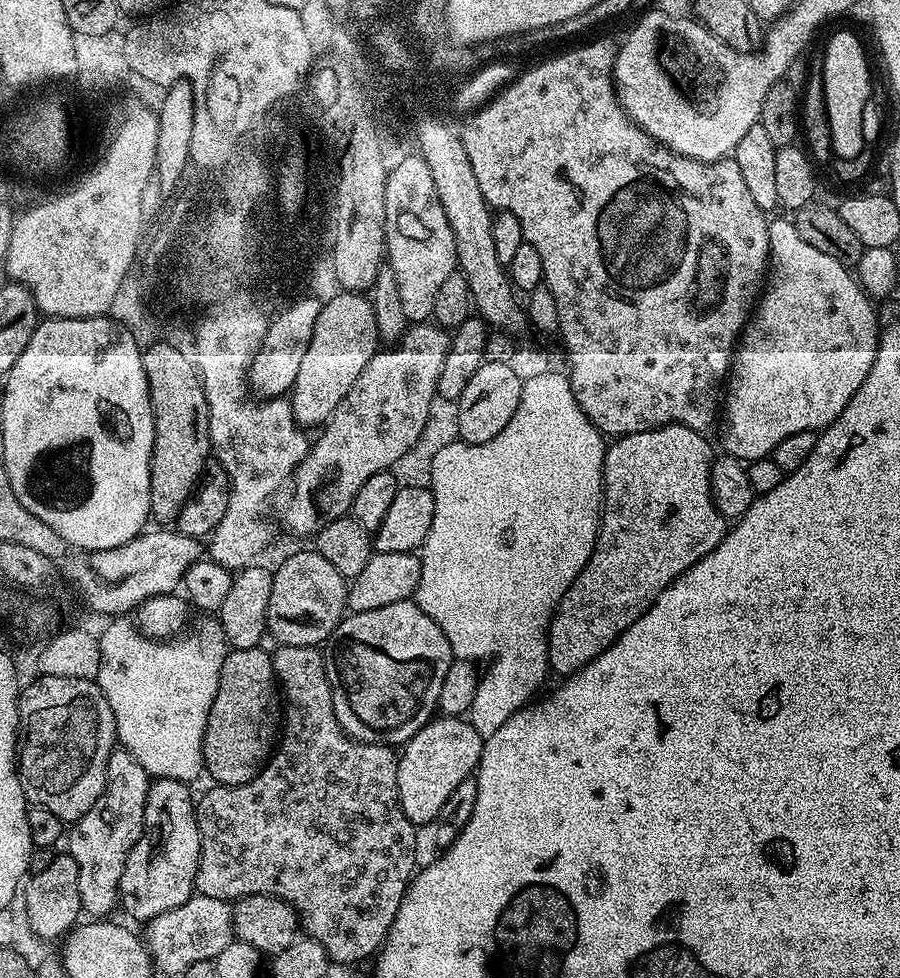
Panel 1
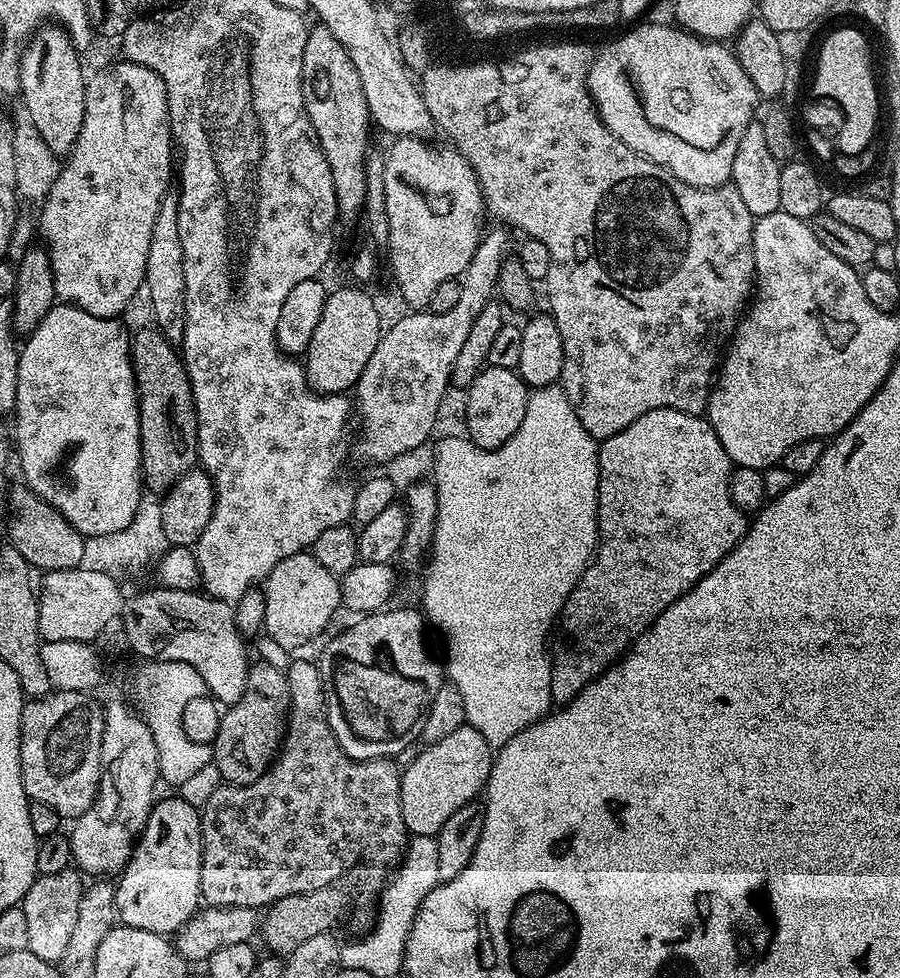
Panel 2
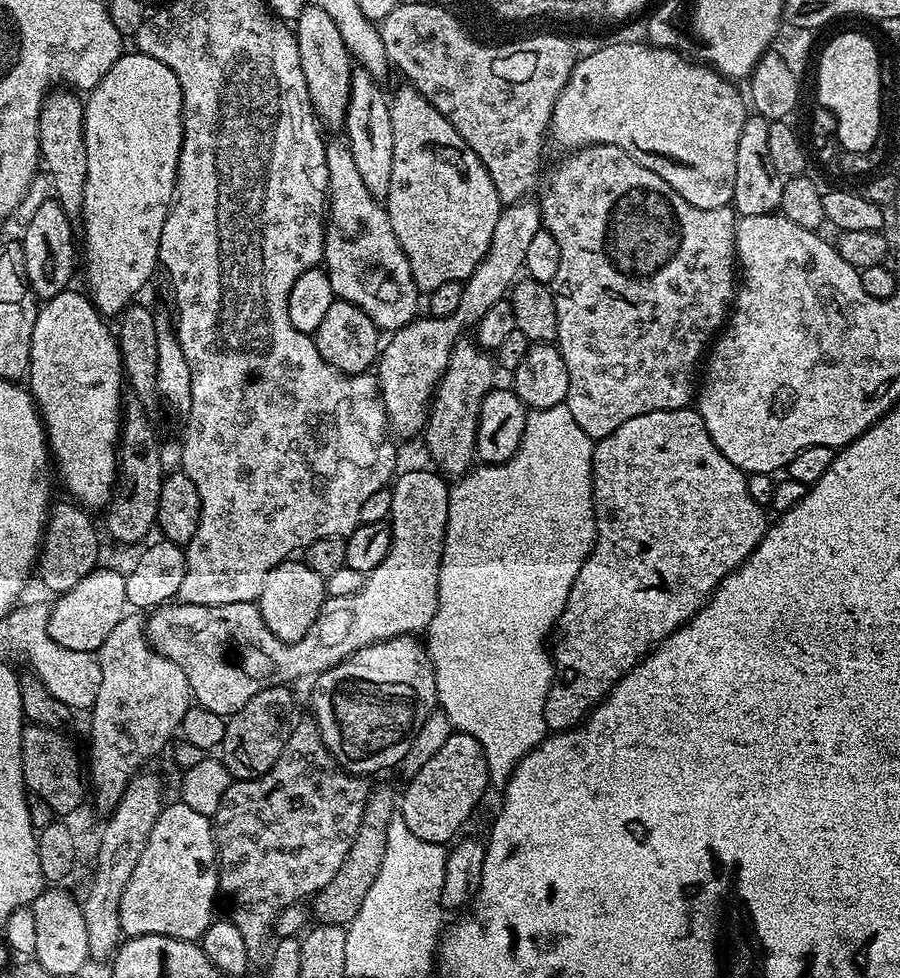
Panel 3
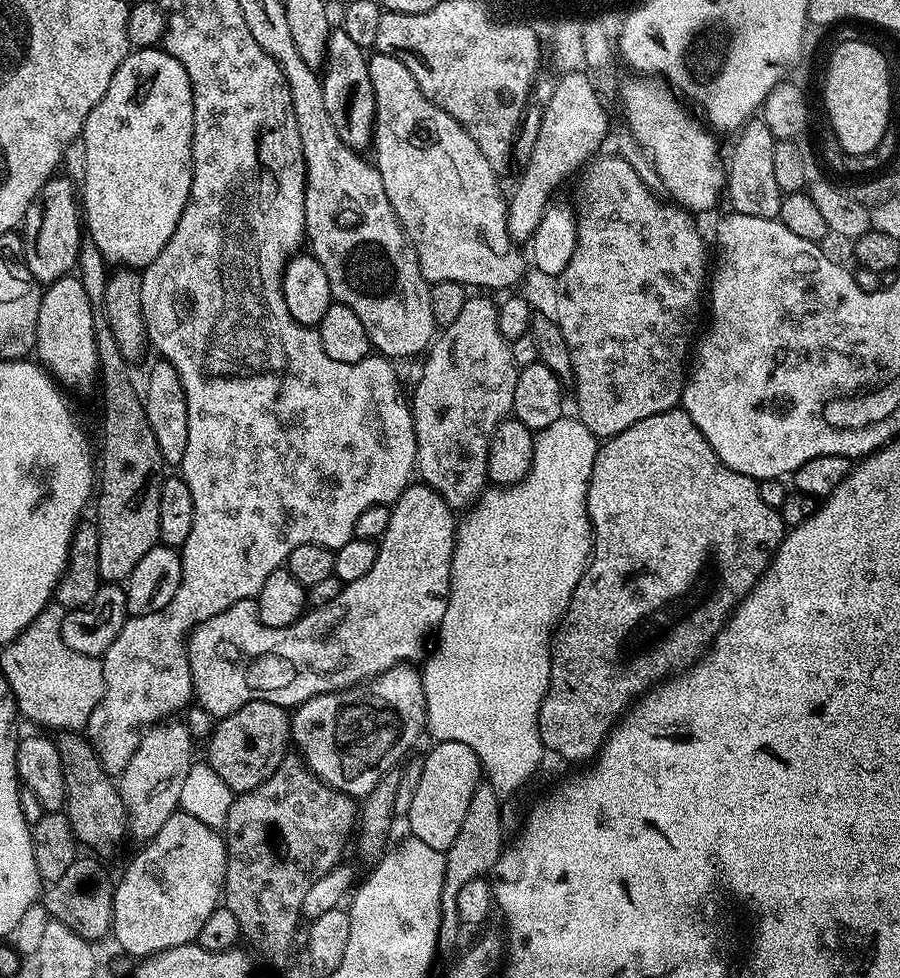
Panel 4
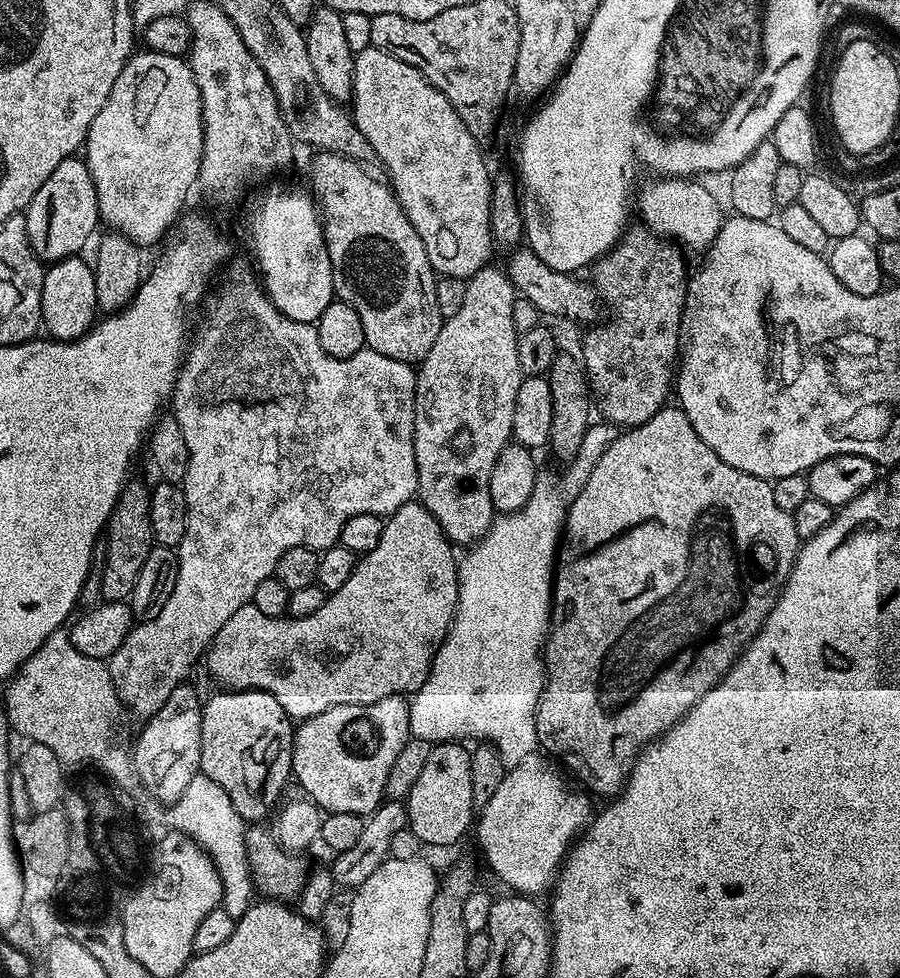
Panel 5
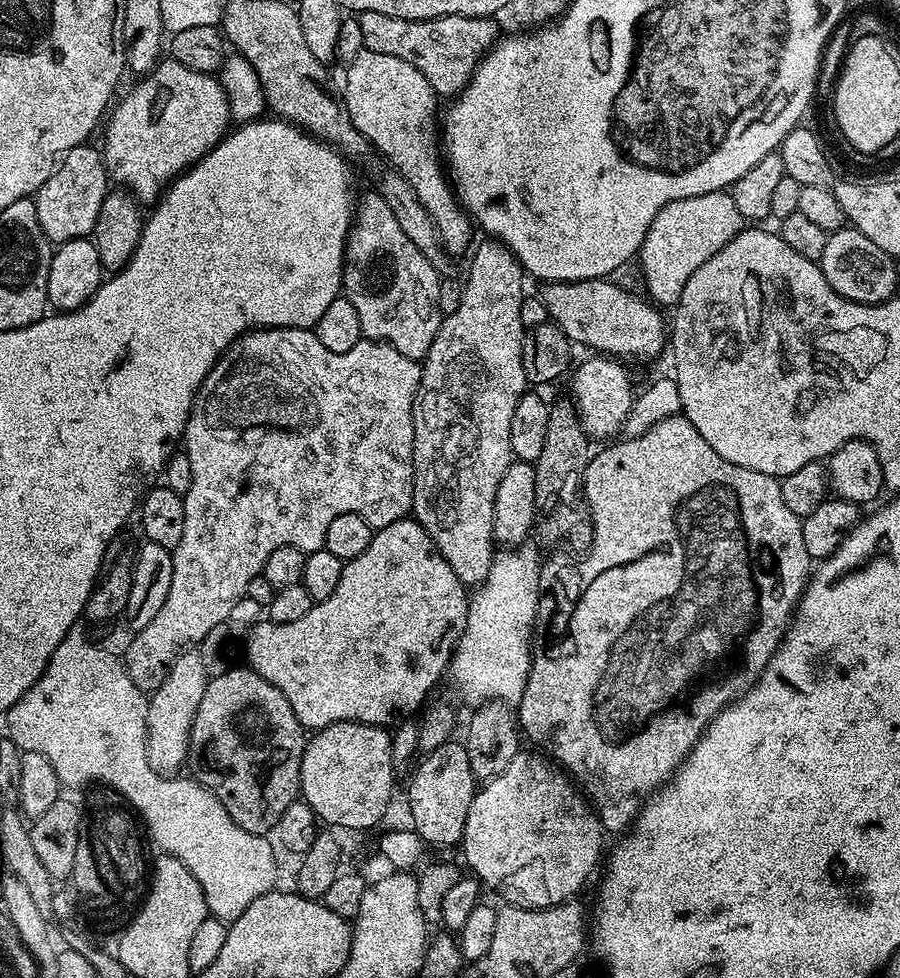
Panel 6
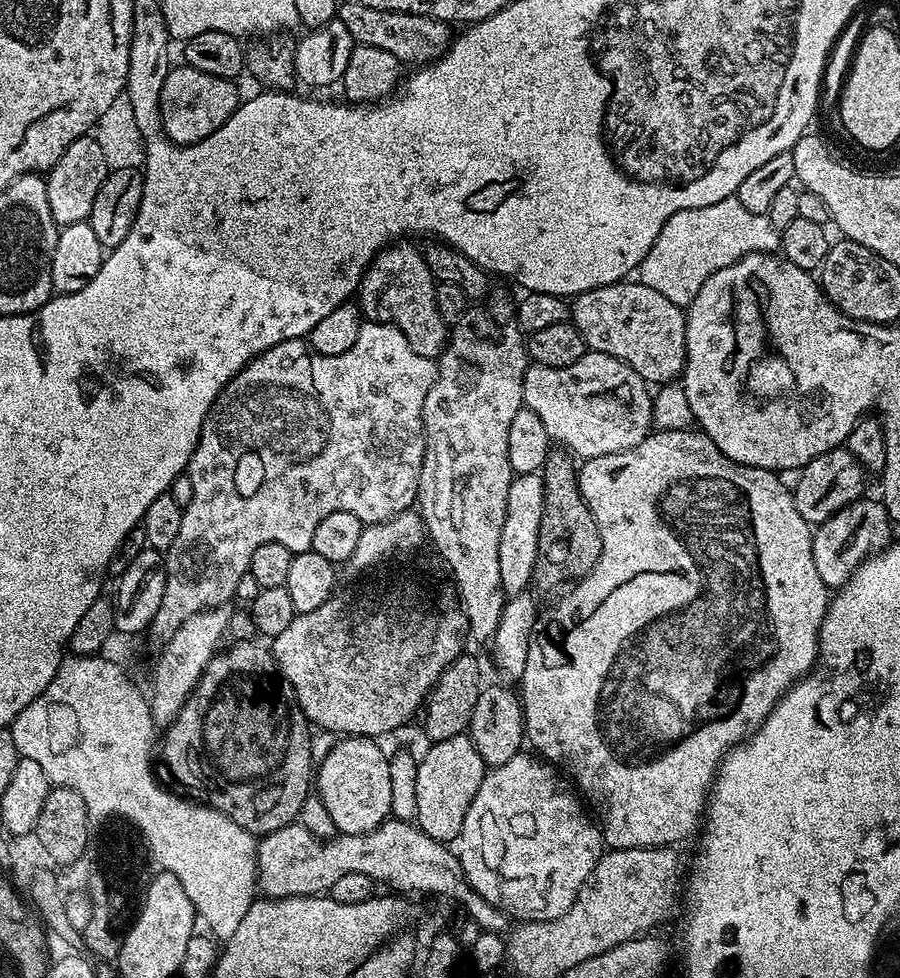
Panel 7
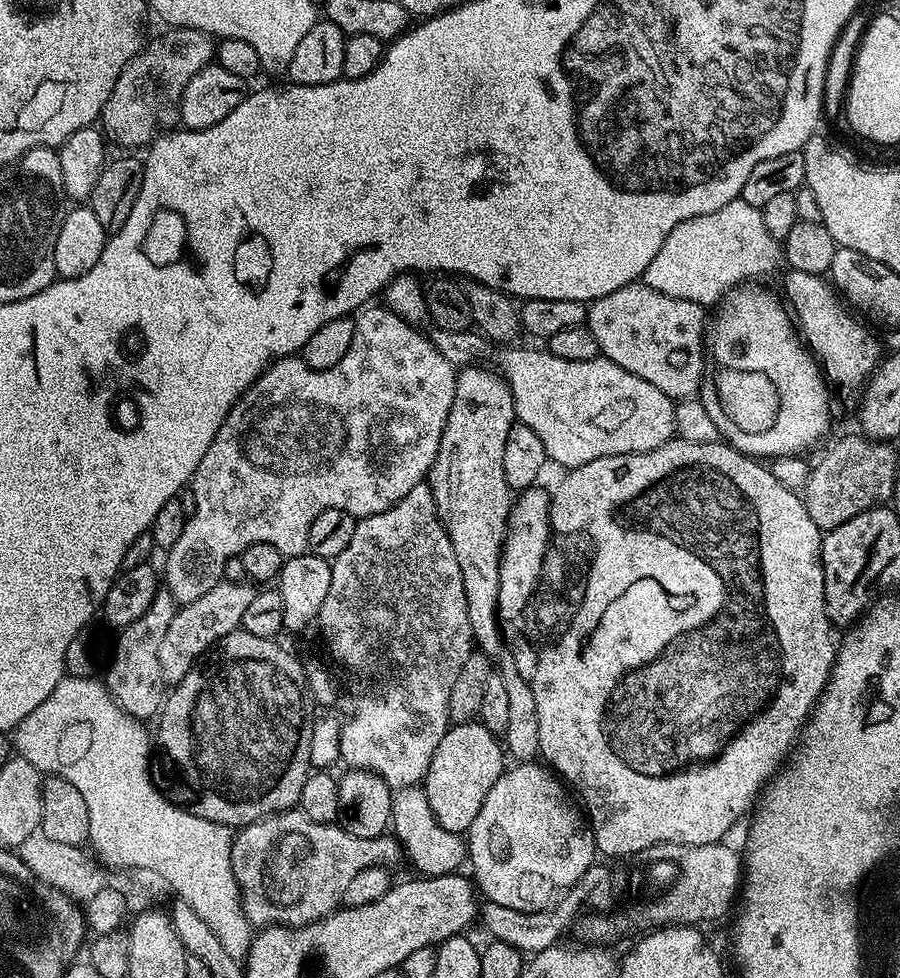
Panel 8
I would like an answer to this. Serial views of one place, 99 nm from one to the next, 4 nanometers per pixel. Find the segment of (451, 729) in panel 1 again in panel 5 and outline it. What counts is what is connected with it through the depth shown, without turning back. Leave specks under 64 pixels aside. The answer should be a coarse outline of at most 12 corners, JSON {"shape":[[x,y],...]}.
{"shape":[[430,750],[408,792],[407,827],[456,844],[474,824],[471,751]]}

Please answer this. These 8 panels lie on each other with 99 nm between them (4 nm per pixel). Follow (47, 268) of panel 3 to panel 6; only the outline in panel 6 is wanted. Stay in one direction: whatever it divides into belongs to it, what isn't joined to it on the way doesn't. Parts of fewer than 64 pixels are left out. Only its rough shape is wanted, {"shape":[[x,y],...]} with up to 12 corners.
{"shape":[[65,152],[35,193],[53,245],[91,237],[108,197],[104,153]]}

